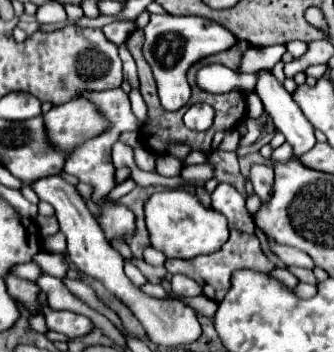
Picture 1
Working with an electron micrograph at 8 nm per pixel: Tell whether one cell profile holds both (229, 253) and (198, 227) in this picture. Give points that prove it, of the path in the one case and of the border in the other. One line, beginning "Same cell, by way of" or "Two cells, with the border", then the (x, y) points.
Two cells, with the border (167, 259), (190, 259), (195, 258), (196, 256), (213, 254), (214, 252), (216, 252), (216, 250), (219, 250), (228, 241), (229, 231)

